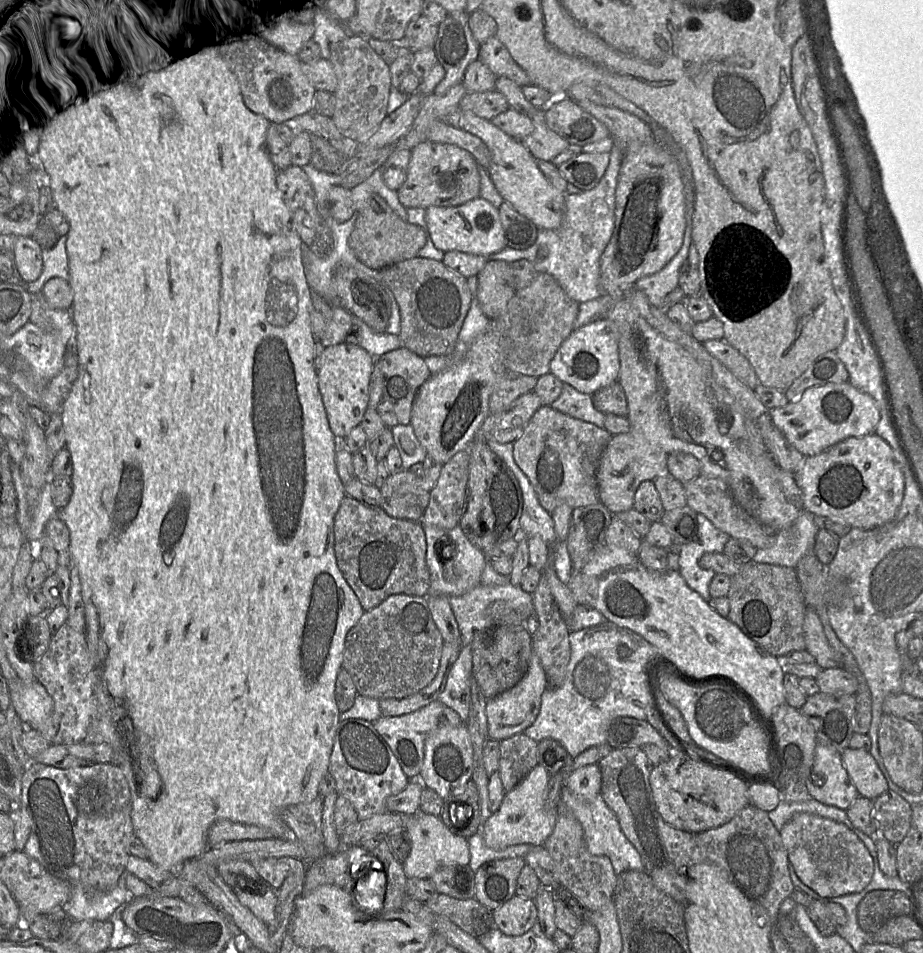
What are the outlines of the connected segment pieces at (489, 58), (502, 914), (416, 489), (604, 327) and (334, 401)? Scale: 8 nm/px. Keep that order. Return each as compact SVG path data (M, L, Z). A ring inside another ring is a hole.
M496 35L481 44L478 59L496 77L507 77L520 87L533 84L527 73L515 62L508 49Z
M514 895L492 911L493 925L507 936L521 936L537 922L535 901Z
M403 469L390 474L380 491L381 508L389 516L421 523L430 498L422 477Z
M607 318L597 319L575 329L553 357L550 372L579 392L593 395L598 390L618 381L620 372L619 338L620 332L617 325Z
M342 342L326 347L321 355L317 370L318 387L332 433L344 439L360 424L368 407L369 384L374 358L359 345Z

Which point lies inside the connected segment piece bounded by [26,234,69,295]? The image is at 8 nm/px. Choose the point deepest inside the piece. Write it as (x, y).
(55, 260)

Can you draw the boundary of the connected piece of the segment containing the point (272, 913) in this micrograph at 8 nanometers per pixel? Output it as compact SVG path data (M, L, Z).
M243 884L232 889L241 904L249 908L258 919L266 925L274 924L276 919L277 889L266 885L266 891L263 894L256 894L253 891L246 890L246 886Z

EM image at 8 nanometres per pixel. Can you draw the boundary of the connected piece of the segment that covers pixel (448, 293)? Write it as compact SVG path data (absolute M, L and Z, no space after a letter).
M414 257L394 263L380 269L379 272L380 282L390 290L399 306L399 338L402 347L423 358L452 353L471 303L471 292L467 286L466 278L450 270L441 261L421 257Z

